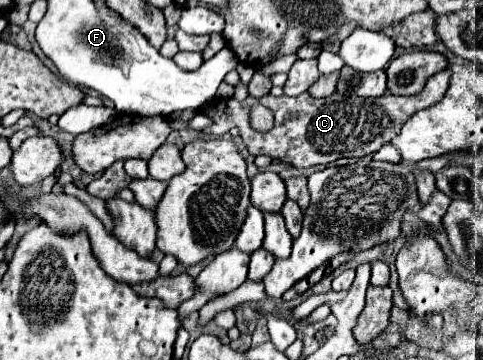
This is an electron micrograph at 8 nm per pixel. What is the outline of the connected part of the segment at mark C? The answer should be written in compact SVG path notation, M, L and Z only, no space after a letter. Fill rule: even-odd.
M442 70L428 78L424 90L414 96L394 96L382 94L378 98L342 98L342 94L332 94L328 98L312 98L308 92L296 98L280 96L274 98L272 94L264 98L248 96L246 102L230 100L214 100L212 106L204 108L202 112L208 114L214 124L204 128L206 134L226 134L232 126L242 130L242 140L250 154L266 154L270 158L280 158L296 168L310 168L310 166L326 166L344 156L366 156L380 150L384 144L394 140L400 134L404 122L416 114L418 110L434 106L444 92L448 90L450 70ZM254 104L262 104L274 112L274 128L268 132L258 132L250 126L250 108Z

